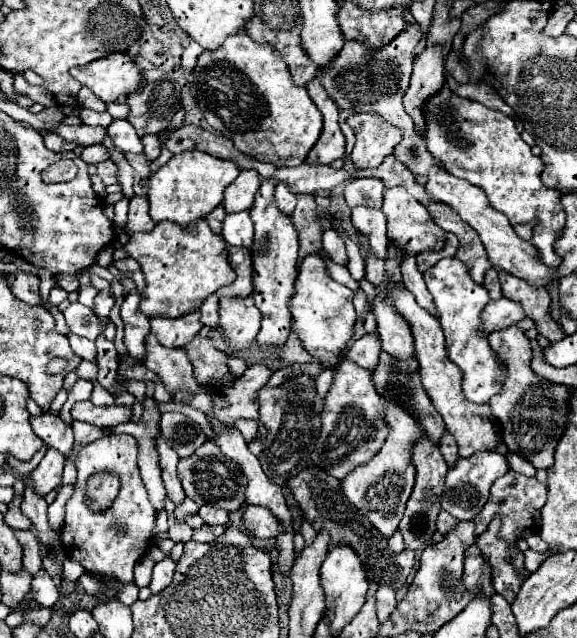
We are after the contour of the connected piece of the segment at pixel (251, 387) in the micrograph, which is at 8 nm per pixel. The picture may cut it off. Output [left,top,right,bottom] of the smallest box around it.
[214,363,272,425]

